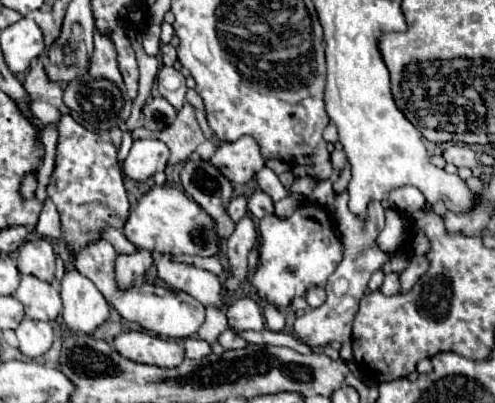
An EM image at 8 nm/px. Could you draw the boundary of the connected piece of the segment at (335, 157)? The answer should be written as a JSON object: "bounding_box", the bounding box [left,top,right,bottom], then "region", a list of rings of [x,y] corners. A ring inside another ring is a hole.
{"bounding_box":[329,151,345,181],"region":[[[333,151],[333,153],[331,153],[331,163],[333,163],[333,175],[331,175],[329,179],[331,179],[331,181],[337,181],[341,169],[345,167],[345,153],[343,153],[343,151]]]}

